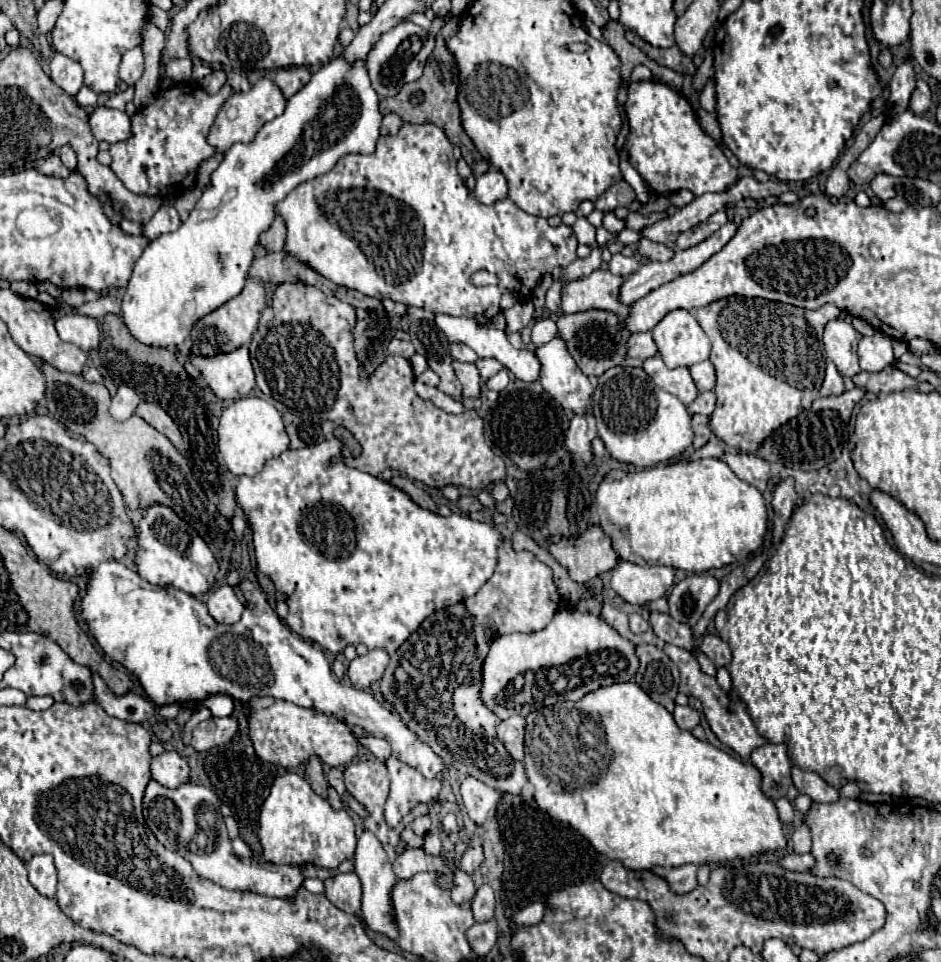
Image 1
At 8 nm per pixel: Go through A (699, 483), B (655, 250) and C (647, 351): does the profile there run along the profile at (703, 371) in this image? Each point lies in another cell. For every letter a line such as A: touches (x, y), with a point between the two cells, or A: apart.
A: apart
B: apart
C: apart

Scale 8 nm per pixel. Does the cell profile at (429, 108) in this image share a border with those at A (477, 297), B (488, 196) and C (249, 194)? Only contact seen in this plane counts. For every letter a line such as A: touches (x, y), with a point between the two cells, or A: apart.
A: touches (415, 123)
B: touches (484, 172)
C: touches (379, 108)

